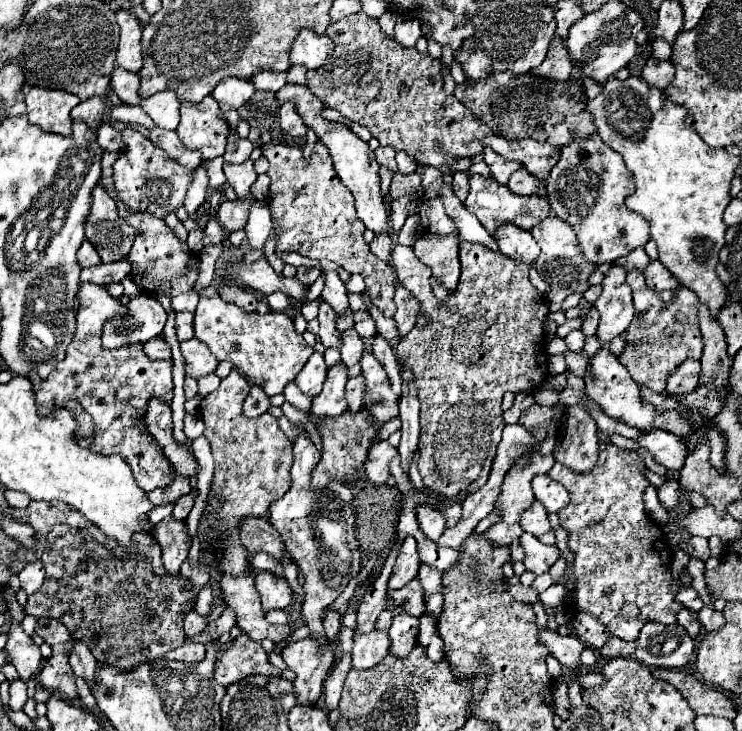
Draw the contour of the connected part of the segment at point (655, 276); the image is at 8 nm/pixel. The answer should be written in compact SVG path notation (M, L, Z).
M650 261L648 267L644 269L644 277L646 277L646 285L654 291L680 287L678 281L674 281L674 277L670 277L670 273L666 273L666 269L662 269L660 261Z

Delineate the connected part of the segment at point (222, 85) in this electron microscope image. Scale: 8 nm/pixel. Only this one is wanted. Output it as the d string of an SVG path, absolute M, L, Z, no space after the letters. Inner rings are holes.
M226 77L226 81L220 81L212 93L212 97L218 101L220 111L226 113L228 109L242 107L250 95L254 93L254 85L250 79L238 79L238 77Z

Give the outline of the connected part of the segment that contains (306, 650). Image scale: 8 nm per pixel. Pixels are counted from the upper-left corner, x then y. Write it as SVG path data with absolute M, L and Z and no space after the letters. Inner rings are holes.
M306 637L284 647L282 657L288 663L288 669L296 671L298 675L294 681L294 689L298 693L300 705L314 705L318 701L322 683L326 681L334 665L334 647L334 639L328 639L326 647L322 647L314 637Z

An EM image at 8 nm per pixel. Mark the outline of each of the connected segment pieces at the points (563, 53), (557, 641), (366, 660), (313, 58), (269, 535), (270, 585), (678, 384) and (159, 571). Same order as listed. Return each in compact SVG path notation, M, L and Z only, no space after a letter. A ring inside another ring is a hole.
M554 35L550 47L548 47L548 55L546 59L542 61L540 67L532 69L534 75L540 75L540 77L548 77L548 79L556 79L556 81L566 81L570 77L570 71L572 71L572 59L570 59L570 53L564 45L564 41Z
M550 629L540 631L540 641L548 647L548 651L568 669L578 669L580 663L580 653L586 649L586 643L582 643L578 637L568 635L562 637Z
M372 631L368 635L356 635L352 649L352 667L370 669L388 655L388 649L390 649L388 631Z
M302 29L290 49L292 65L304 65L306 69L320 69L326 65L328 53L334 49L334 41L324 33L316 35L314 29Z
M248 517L248 519L242 521L240 541L250 553L266 551L266 553L274 555L274 559L280 559L284 555L290 557L290 553L282 545L282 539L278 537L278 531L262 517L260 519L258 517Z
M260 571L256 575L256 589L260 593L262 608L266 613L274 609L284 609L292 601L292 589L286 579L272 577L270 573Z
M688 359L668 377L666 391L670 391L672 395L690 393L698 387L698 381L700 381L700 361Z
M136 533L133 535L132 544L128 550L142 553L144 557L152 561L152 567L154 567L156 575L166 575L164 565L162 565L161 548L156 539L149 537L145 533Z

